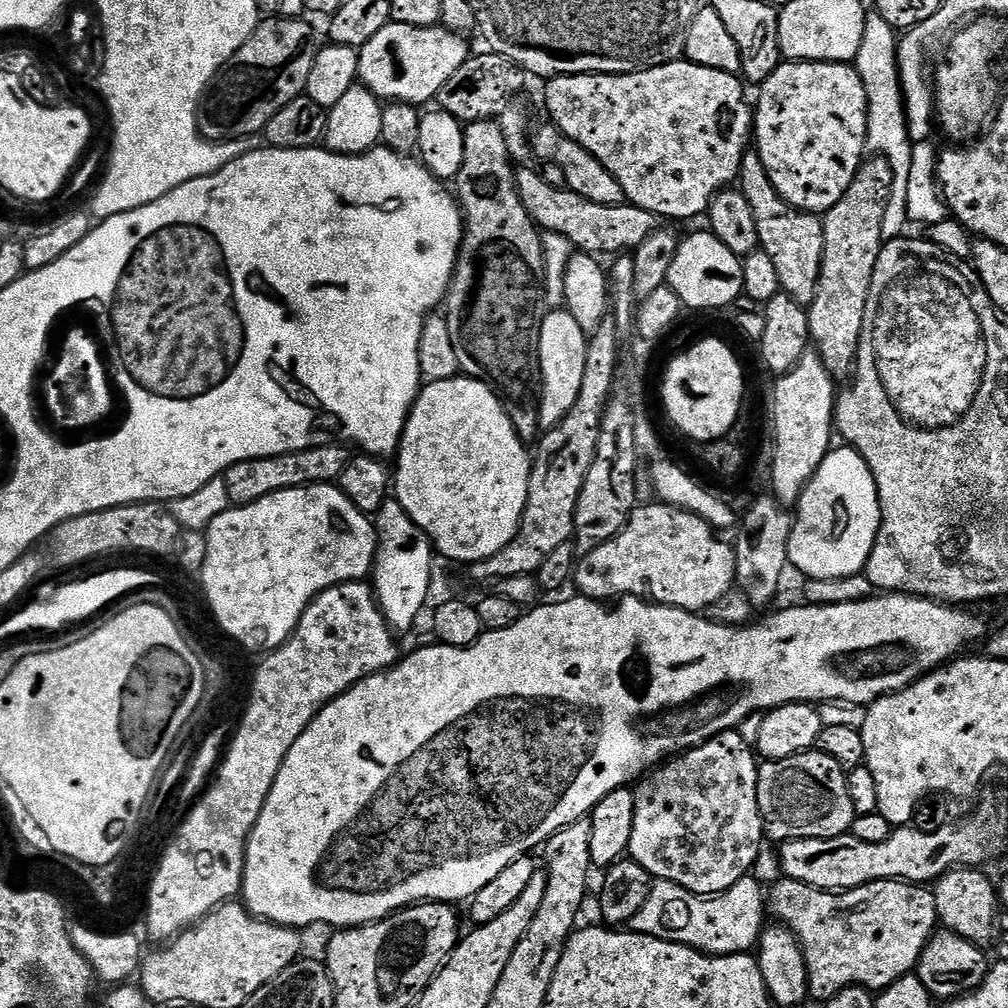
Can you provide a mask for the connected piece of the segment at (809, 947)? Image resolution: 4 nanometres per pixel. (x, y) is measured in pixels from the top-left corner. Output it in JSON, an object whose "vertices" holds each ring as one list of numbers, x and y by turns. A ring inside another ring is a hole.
{"vertices":[[781,878,767,889,766,908,796,935,808,967,808,991,813,1001,820,1002,827,1002,834,994,855,984,869,990,889,988,915,969,928,939,938,928,935,895,927,887,903,880,879,880,847,890,821,890]]}

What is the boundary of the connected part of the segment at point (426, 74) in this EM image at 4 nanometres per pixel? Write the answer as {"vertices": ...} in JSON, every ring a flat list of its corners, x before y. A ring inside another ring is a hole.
{"vertices":[[387,24,385,28,378,30,378,34,374,34,374,38,370,38,370,42,366,42,364,47,359,49,359,83,370,89,381,101,424,106,427,100,435,101,439,97,442,86,446,86,450,74,454,74,458,66,468,61,470,49,464,40,467,39,461,33,443,26,419,28,405,24]]}

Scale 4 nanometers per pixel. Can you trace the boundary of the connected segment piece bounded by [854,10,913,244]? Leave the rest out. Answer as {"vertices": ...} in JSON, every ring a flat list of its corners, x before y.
{"vertices":[[872,10,865,15,862,44,854,61,854,67,862,78,867,98,867,142,865,149,875,157,886,159,892,168,891,190,888,192,886,214,883,216,883,240,886,244,897,241,908,226,907,189,912,161,912,141,905,118,900,72,897,70,898,36,896,30]]}

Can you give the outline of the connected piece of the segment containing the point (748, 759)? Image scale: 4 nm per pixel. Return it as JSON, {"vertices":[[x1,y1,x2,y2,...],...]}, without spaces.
{"vertices":[[736,730,724,732,714,740,689,748,651,769,635,785,634,830,627,855,656,880,669,880,696,896,719,896,751,873,766,833,758,806,758,756,740,734]]}

